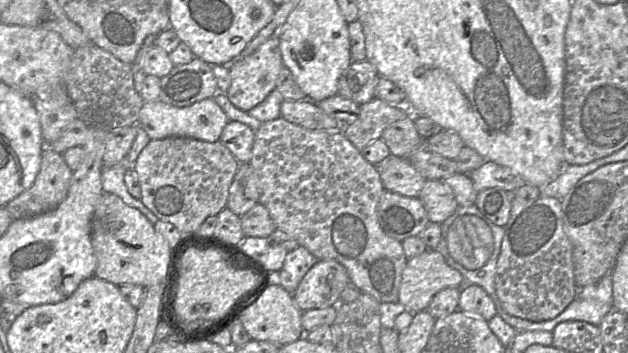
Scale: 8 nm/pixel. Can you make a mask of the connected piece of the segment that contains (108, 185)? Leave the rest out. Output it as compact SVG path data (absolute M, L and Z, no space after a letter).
M124 158L112 167L103 168L101 173L103 192L119 196L124 203L141 211L152 224L155 224L159 220L158 217L141 200L134 198L129 193L124 182L126 171L133 169L133 166L134 163L129 163Z

